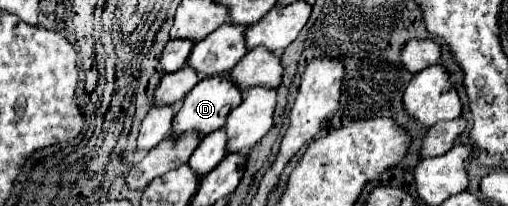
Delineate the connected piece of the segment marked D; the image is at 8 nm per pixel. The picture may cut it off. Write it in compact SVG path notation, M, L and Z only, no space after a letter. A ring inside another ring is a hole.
M221 74L221 76L207 76L203 78L185 98L181 110L175 114L175 120L173 120L173 134L179 136L183 132L189 132L189 130L197 130L201 136L213 132L213 130L219 130L225 126L225 120L227 120L227 114L237 108L243 100L243 94L241 90L237 88L237 84L233 84L233 80L229 80L229 74Z

